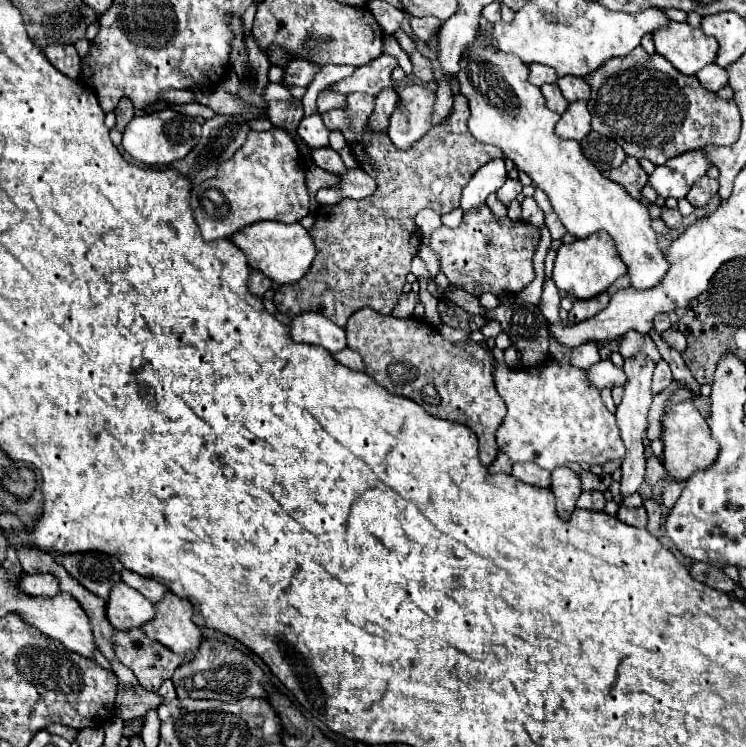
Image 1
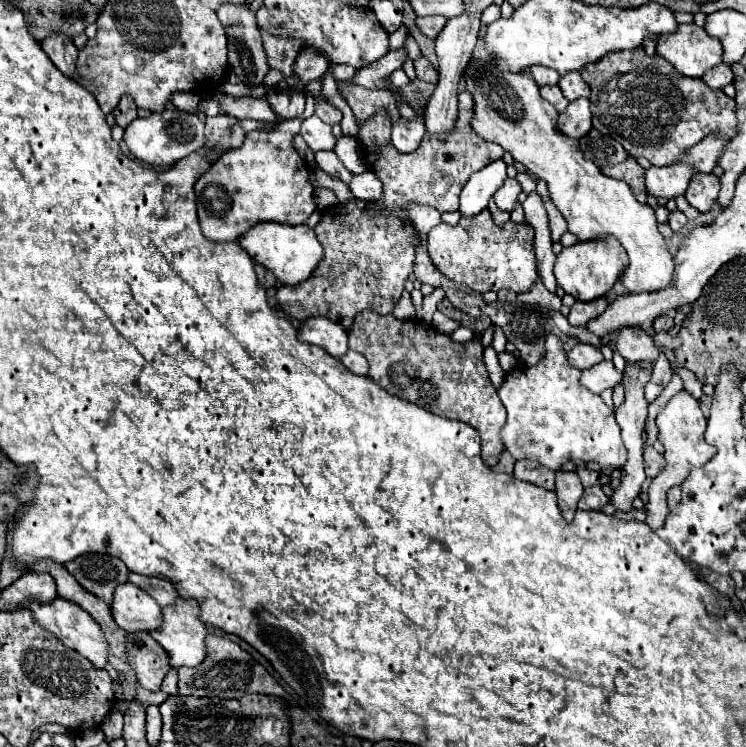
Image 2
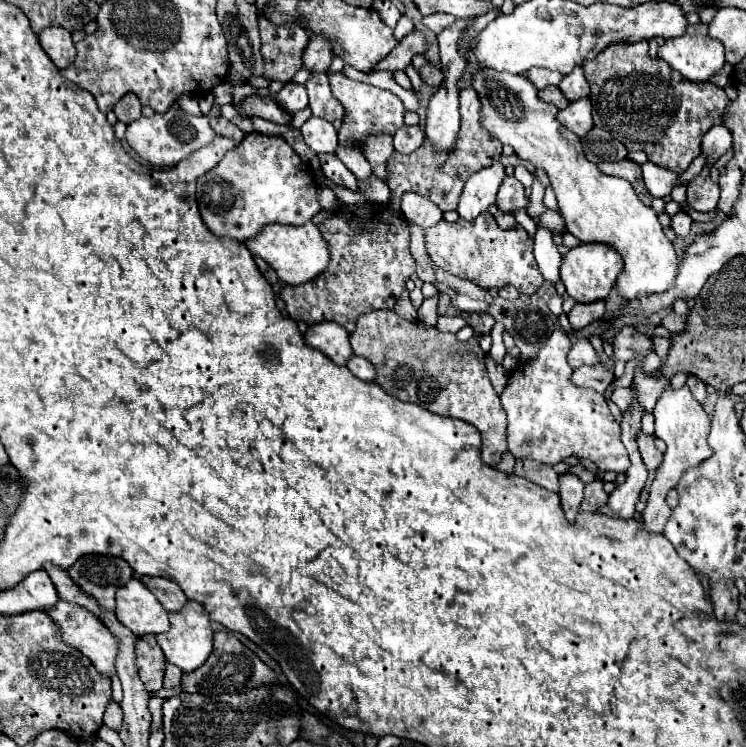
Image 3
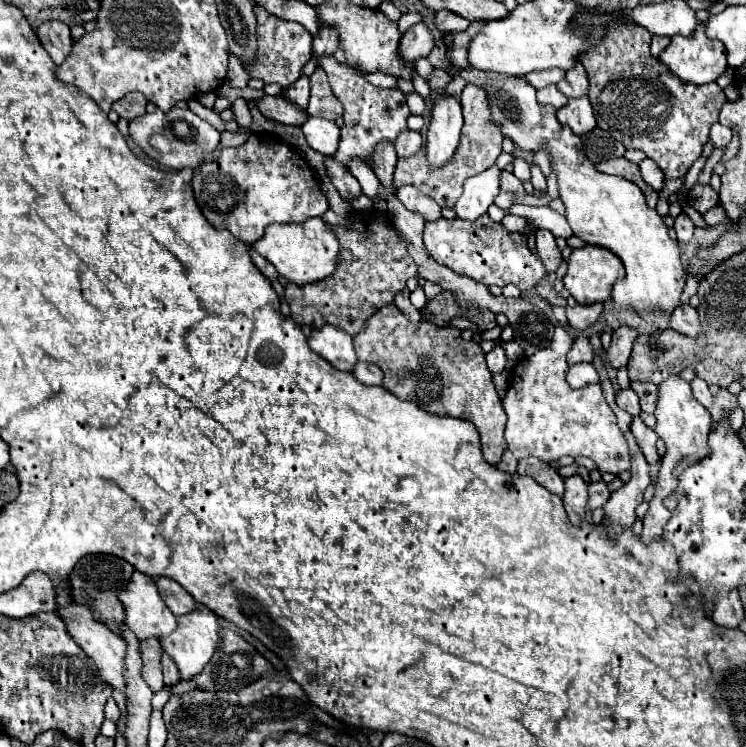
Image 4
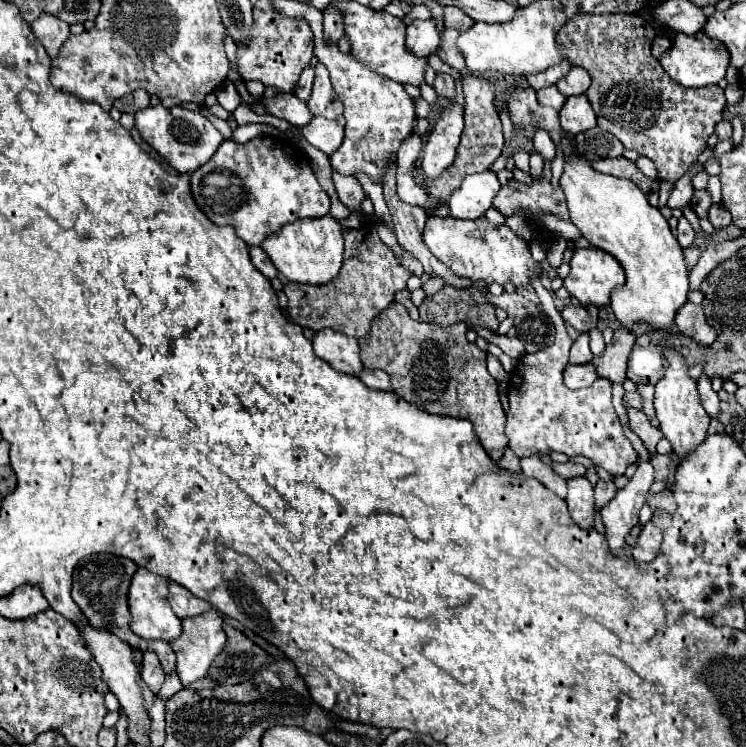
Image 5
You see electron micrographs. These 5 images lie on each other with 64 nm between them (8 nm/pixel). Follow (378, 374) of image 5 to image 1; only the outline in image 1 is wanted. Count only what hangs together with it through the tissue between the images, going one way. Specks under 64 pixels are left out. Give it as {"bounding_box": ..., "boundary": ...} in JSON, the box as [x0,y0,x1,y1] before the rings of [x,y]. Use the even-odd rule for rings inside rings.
{"bounding_box":[334,348,364,372],"boundary":[[[344,348],[344,350],[336,352],[334,358],[336,358],[338,362],[342,362],[344,366],[352,368],[352,370],[358,370],[358,372],[364,370],[364,364],[362,364],[362,360],[360,360],[360,354],[354,352],[354,350],[350,350],[350,348]]]}

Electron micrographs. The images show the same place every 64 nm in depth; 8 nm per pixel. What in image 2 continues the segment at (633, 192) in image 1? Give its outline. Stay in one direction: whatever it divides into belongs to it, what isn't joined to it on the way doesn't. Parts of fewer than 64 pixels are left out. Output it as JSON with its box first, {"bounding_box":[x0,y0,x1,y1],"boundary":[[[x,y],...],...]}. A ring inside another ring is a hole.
{"bounding_box":[602,158,646,202],"boundary":[[[626,158],[624,162],[616,164],[616,166],[608,166],[602,168],[602,172],[610,178],[618,178],[624,180],[632,194],[636,196],[638,202],[646,202],[646,186],[644,186],[644,168],[634,160],[634,158]]]}

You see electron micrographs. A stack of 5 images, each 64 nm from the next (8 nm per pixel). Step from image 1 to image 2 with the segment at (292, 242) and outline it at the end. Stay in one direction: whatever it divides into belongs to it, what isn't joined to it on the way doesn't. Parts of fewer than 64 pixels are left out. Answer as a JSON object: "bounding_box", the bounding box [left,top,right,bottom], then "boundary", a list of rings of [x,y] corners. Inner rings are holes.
{"bounding_box":[238,222,322,284],"boundary":[[[260,222],[254,228],[250,228],[246,234],[238,238],[238,244],[248,252],[248,256],[254,262],[264,264],[282,284],[298,284],[306,280],[314,270],[316,264],[322,260],[322,246],[316,240],[316,234],[306,224],[300,226],[286,226],[278,222]]]}

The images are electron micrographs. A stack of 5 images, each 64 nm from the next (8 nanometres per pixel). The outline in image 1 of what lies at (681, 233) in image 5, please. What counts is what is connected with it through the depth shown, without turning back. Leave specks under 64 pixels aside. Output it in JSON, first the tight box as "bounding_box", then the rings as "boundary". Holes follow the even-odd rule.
{"bounding_box":[662,206,682,228],"boundary":[[[662,206],[662,220],[666,222],[668,228],[676,228],[682,222],[682,214],[678,210],[672,210],[672,208]]]}

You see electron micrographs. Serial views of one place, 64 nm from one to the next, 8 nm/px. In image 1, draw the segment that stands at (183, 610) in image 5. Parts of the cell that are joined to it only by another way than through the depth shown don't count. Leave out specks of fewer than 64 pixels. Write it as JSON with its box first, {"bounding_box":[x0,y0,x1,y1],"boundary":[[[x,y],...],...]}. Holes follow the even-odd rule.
{"bounding_box":[120,570,168,602],"boundary":[[[124,570],[124,572],[120,572],[120,576],[122,576],[122,582],[124,582],[124,584],[128,584],[128,586],[134,588],[134,590],[138,590],[138,592],[140,592],[142,596],[146,596],[150,602],[160,602],[160,598],[168,592],[168,588],[166,588],[164,584],[160,584],[160,582],[156,582],[156,580],[152,580],[152,578],[144,578],[144,576],[136,574],[136,572]]]}

